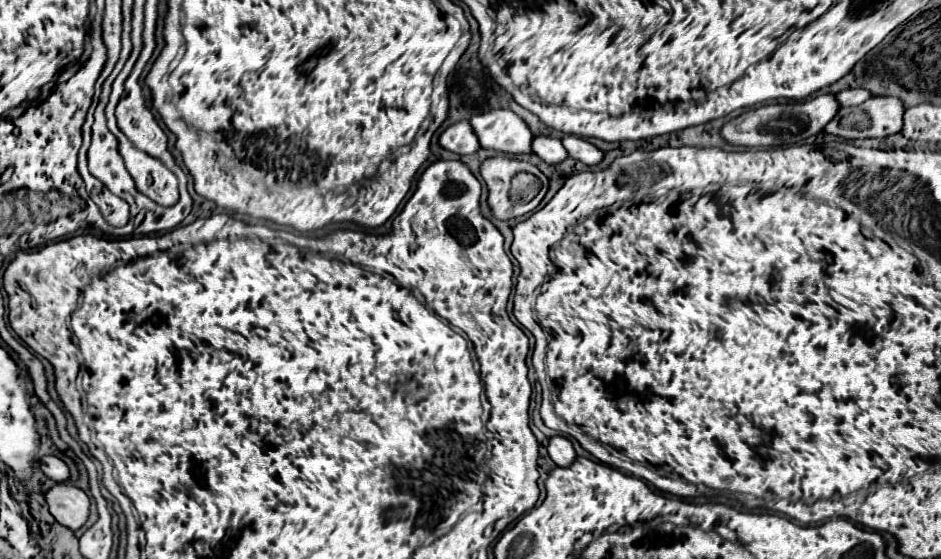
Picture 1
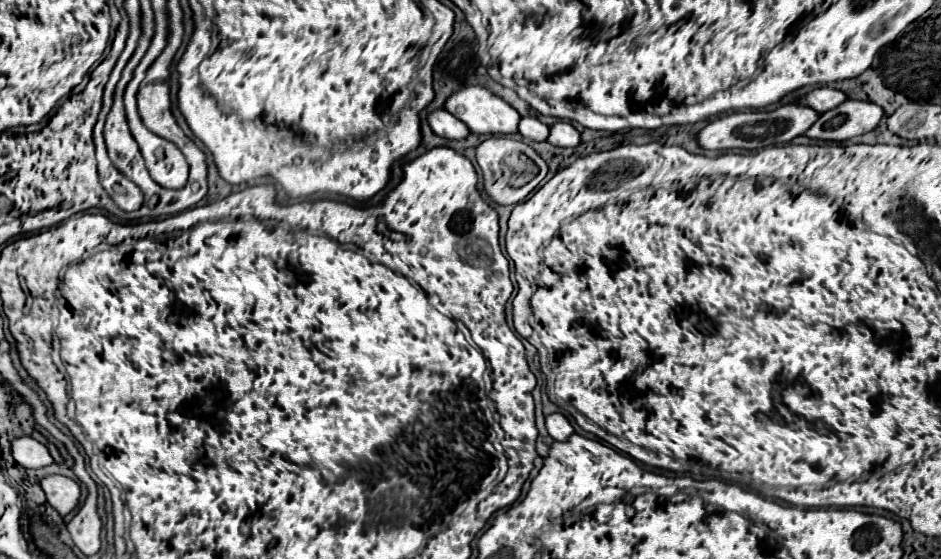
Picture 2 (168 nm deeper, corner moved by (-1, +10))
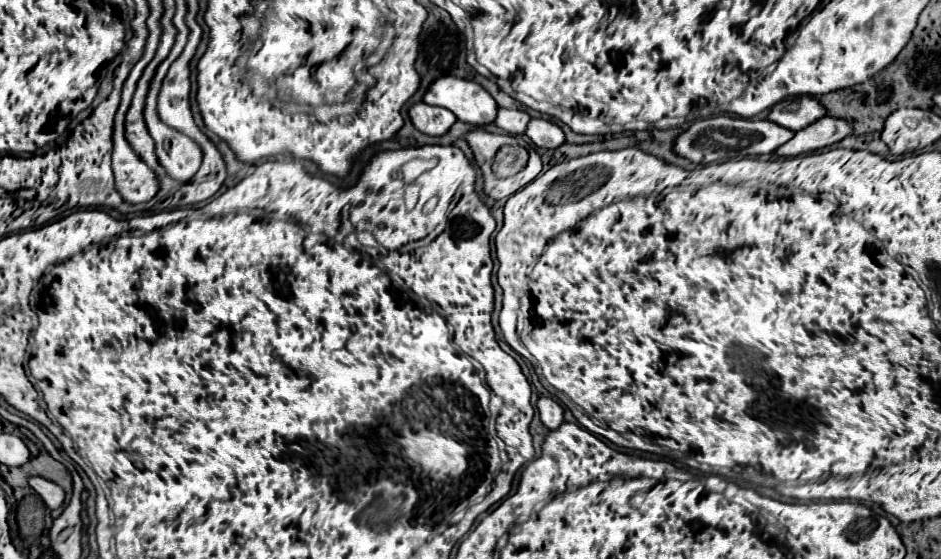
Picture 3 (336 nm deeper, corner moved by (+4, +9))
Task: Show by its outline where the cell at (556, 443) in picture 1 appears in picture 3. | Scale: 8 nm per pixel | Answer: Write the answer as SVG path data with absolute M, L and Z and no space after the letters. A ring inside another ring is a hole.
M539 397L537 401L537 407L539 407L539 415L541 415L541 421L547 429L555 431L561 427L563 423L563 409L557 401L549 399L549 397Z

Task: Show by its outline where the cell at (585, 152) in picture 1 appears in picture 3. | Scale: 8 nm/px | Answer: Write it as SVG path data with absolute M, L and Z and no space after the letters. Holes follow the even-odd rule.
M531 119L527 127L527 135L537 147L557 149L559 145L565 143L565 133L561 131L561 127L547 119Z

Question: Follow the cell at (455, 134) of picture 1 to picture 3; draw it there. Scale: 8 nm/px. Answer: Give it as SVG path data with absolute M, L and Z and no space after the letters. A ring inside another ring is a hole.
M417 103L409 109L413 125L425 135L445 135L457 121L451 111L443 107L431 107L427 103Z

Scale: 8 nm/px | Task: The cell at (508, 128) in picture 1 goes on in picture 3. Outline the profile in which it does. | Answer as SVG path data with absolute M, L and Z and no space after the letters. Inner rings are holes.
M451 75L439 77L435 83L431 83L423 101L449 109L459 121L473 127L495 123L499 109L499 105L481 85Z

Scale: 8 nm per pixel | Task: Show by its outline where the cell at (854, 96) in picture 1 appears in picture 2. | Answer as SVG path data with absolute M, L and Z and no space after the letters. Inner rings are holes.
M814 88L808 94L804 94L802 98L794 100L794 104L800 104L804 108L812 108L818 114L824 114L836 106L840 106L846 100L846 94L842 94L840 90L834 88Z

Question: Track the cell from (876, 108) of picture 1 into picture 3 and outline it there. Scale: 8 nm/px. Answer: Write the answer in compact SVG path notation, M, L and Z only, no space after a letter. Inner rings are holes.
M825 115L819 121L815 121L813 125L797 131L791 141L787 141L785 145L781 145L777 149L777 153L783 157L793 157L793 155L817 151L817 149L843 141L851 133L853 133L853 121Z

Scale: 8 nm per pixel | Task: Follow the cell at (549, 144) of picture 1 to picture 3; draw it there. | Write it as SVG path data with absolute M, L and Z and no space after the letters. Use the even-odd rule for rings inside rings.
M499 109L495 125L501 127L505 133L523 135L525 133L525 125L529 125L529 119L531 117L527 113L521 113L519 109Z

